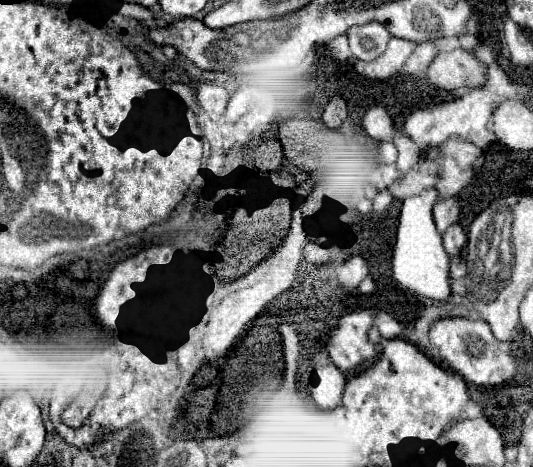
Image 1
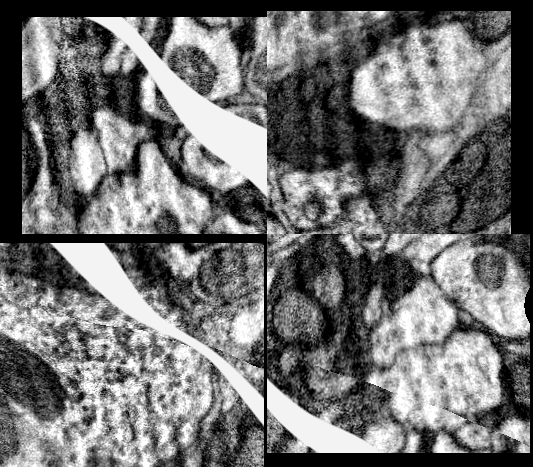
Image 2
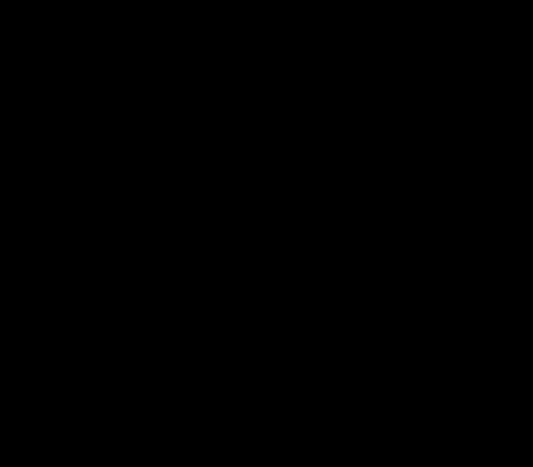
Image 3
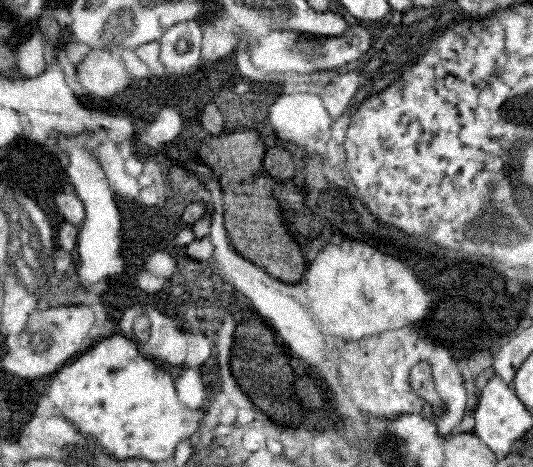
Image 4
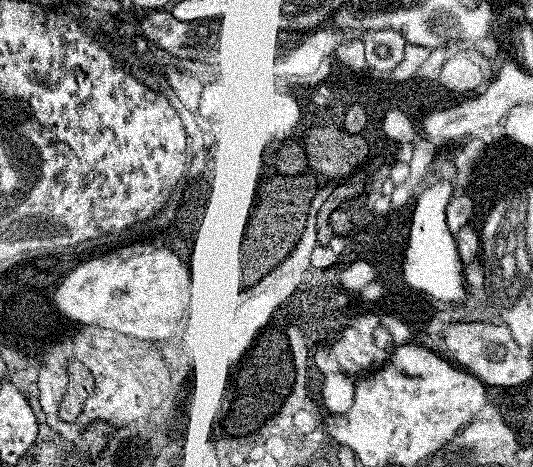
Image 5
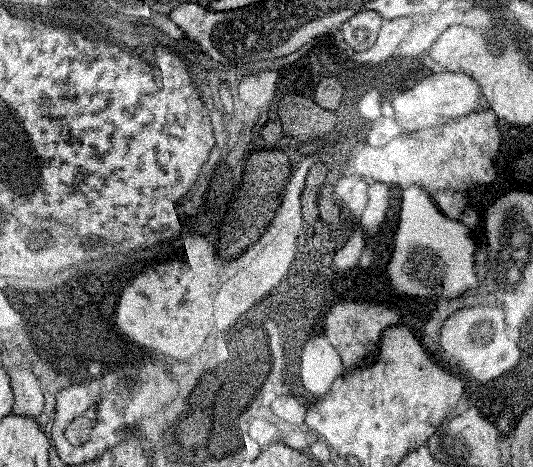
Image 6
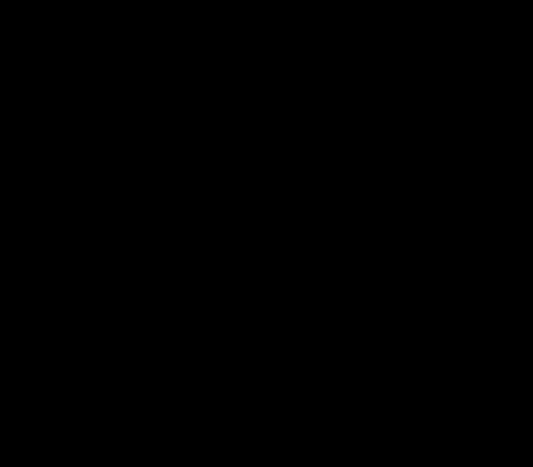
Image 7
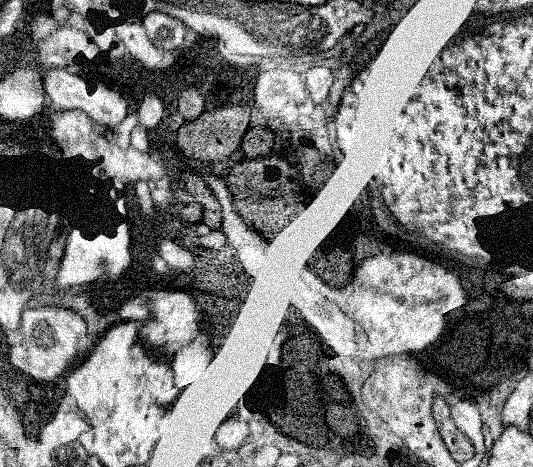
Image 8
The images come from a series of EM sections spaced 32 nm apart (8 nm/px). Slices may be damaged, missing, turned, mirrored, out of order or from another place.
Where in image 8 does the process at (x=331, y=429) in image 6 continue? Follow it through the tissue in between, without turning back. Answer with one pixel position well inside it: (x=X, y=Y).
(x=121, y=399)

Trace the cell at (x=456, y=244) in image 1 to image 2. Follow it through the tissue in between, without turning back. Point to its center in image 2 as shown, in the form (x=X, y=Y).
(x=467, y=380)

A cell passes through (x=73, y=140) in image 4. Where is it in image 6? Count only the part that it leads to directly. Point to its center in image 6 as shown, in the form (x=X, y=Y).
(x=434, y=261)

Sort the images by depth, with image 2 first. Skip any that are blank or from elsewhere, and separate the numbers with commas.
2, 6, 8, 1, 5, 4

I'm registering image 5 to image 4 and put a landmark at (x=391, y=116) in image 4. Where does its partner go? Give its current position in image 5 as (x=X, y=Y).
(x=138, y=109)

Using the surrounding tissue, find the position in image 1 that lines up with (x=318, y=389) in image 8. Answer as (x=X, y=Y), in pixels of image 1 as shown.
(x=221, y=377)

